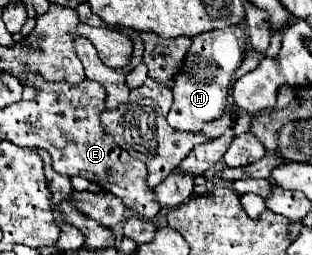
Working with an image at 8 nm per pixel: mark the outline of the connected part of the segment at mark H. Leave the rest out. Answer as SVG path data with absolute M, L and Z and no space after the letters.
M238 25L192 37L192 47L186 53L182 69L174 75L174 103L168 115L168 121L174 129L198 133L204 123L224 115L230 81L244 59L244 51L246 35L238 29Z

